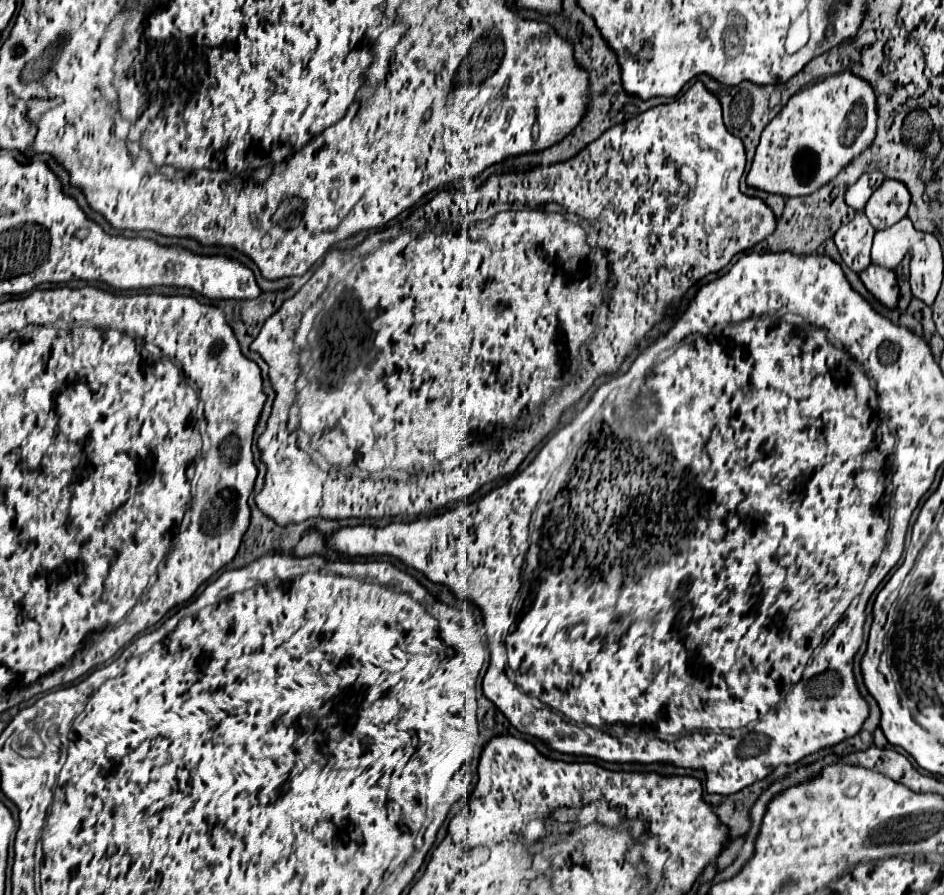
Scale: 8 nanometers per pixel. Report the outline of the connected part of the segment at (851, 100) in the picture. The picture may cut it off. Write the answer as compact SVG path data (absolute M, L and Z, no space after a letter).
M850 68L826 76L824 80L798 90L780 114L764 128L752 168L746 182L754 188L782 194L782 196L806 196L828 184L838 172L848 166L856 156L860 156L876 138L878 126L878 100L874 88L868 80L856 76Z

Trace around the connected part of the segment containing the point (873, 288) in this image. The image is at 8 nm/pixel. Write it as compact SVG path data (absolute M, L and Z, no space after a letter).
M870 264L868 270L864 274L860 274L864 286L868 288L868 292L880 300L886 308L896 310L898 308L898 300L900 300L900 288L898 288L898 280L896 274L888 268Z

